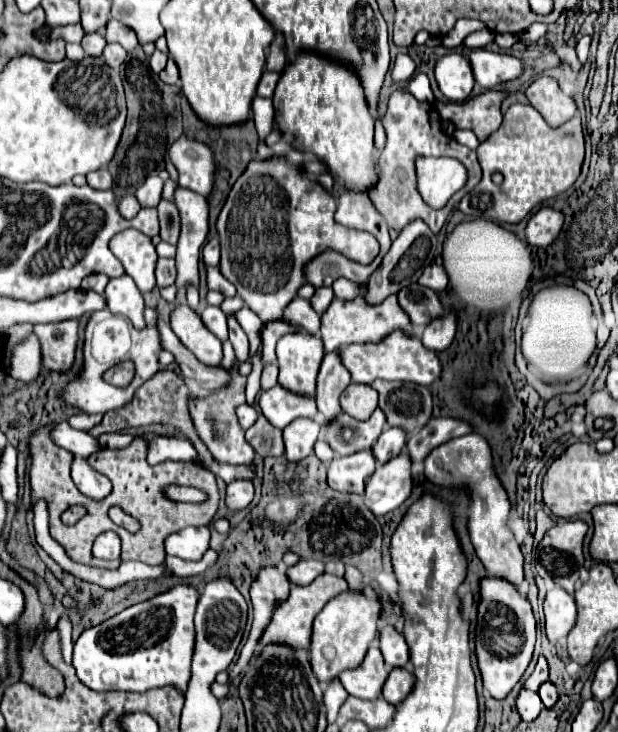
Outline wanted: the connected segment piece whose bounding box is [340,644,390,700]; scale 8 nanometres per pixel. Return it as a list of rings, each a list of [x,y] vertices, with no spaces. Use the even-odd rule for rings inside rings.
[[[374,644],[368,648],[360,668],[352,672],[342,672],[340,682],[350,696],[356,696],[362,700],[376,700],[382,694],[382,686],[388,672],[390,668],[384,664],[380,648]]]

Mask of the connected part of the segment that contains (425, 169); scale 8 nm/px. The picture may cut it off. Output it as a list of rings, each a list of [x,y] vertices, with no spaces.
[[[420,158],[416,162],[418,188],[432,208],[442,208],[466,184],[466,168],[454,158]]]

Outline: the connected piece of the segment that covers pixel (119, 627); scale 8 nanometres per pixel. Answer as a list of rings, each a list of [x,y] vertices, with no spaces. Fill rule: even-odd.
[[[176,586],[146,602],[126,608],[114,618],[88,628],[74,644],[74,668],[90,690],[144,692],[156,686],[180,686],[186,690],[194,652],[194,612],[198,592],[192,586]],[[160,596],[168,598],[164,604]]]

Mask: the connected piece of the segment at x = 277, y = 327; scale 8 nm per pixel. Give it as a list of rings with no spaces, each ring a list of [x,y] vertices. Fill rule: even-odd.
[[[272,320],[272,322],[264,324],[264,328],[262,328],[262,362],[264,364],[270,364],[276,360],[276,354],[274,354],[276,342],[284,334],[290,334],[290,332],[300,332],[300,328],[288,324],[284,320]]]

